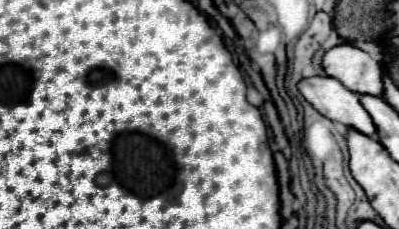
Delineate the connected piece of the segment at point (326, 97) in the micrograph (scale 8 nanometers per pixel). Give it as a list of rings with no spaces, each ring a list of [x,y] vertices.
[[[307,77],[299,81],[301,95],[327,119],[353,127],[369,137],[375,137],[375,125],[369,113],[359,105],[359,95],[343,87],[333,77]]]

